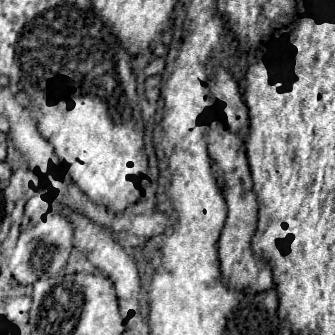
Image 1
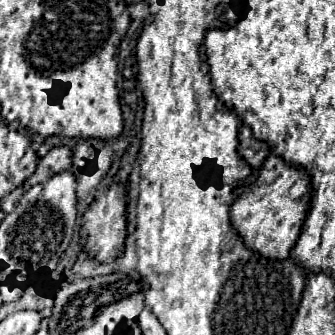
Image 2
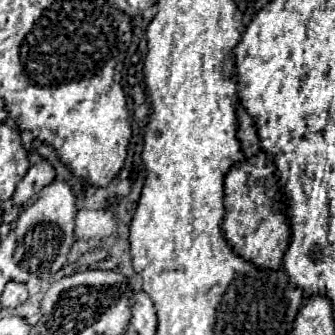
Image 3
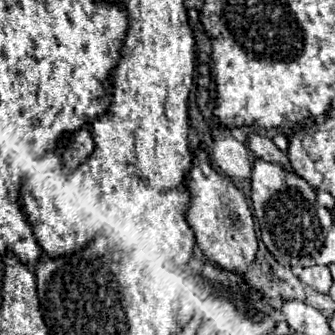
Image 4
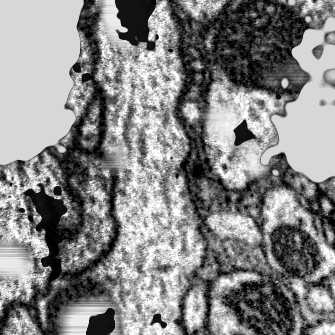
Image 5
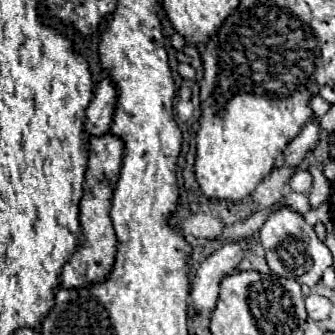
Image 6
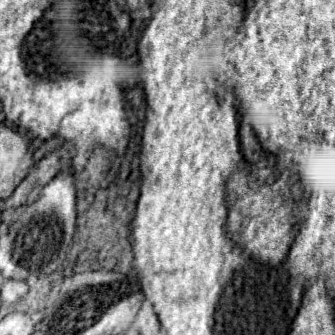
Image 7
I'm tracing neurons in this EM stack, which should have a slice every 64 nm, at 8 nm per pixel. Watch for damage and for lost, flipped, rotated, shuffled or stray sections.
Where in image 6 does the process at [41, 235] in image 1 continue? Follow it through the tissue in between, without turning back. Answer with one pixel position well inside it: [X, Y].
[292, 250]

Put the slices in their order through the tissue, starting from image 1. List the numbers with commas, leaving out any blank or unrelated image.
1, 6, 5, 3, 7, 2, 4

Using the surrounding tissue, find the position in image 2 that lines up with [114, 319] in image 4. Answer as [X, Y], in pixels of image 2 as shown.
[225, 314]

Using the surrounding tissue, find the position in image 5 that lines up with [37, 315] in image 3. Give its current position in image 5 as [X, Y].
[297, 315]

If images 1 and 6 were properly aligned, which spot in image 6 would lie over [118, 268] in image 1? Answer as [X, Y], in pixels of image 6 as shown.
[216, 268]

